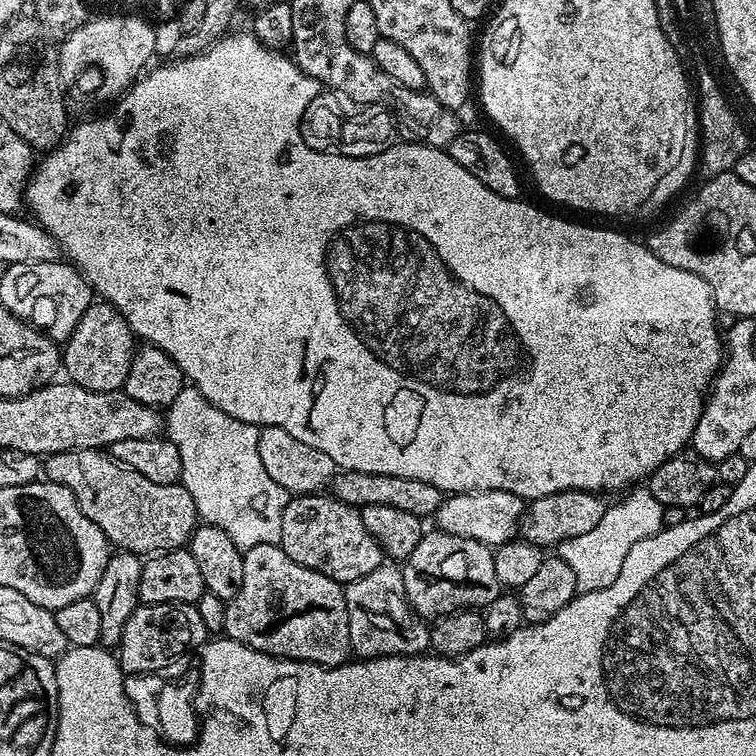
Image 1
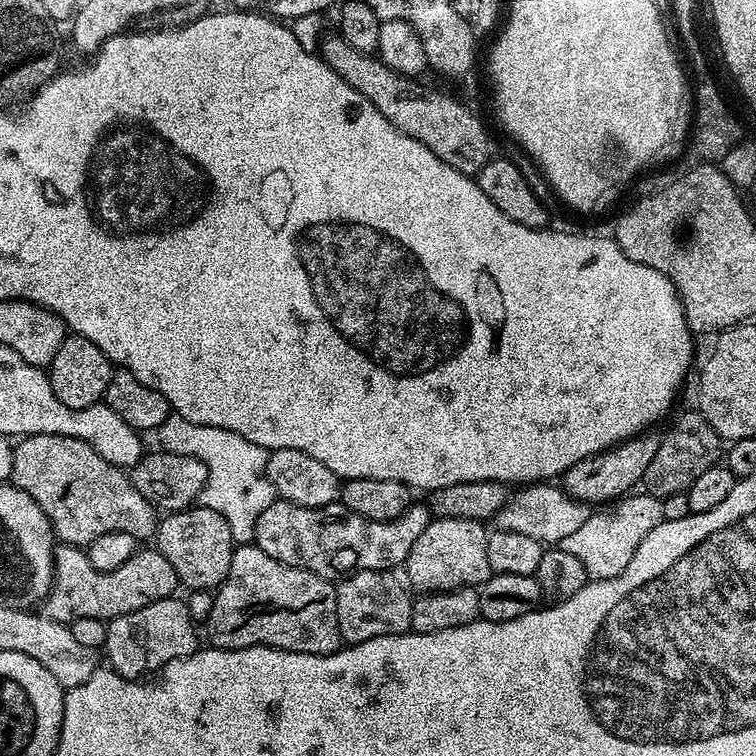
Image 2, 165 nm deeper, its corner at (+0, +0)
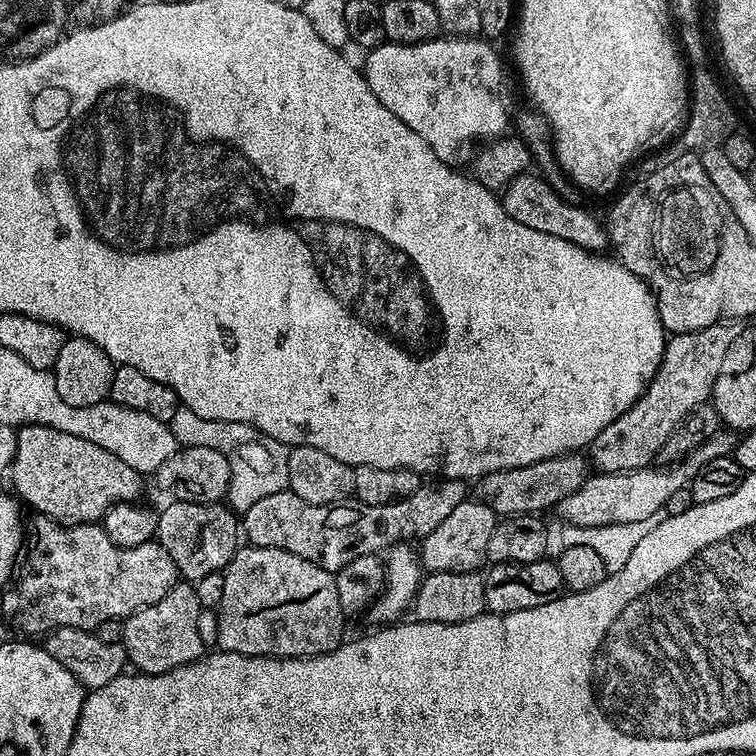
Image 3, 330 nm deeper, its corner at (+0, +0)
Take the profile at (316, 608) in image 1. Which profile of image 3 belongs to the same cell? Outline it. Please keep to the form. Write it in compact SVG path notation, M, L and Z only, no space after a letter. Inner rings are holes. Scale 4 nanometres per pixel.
M244 546L237 551L227 568L222 572L224 585L222 586L222 598L215 609L216 615L216 640L220 643L219 651L233 656L274 656L277 658L311 658L313 656L324 656L327 652L332 652L345 639L344 620L346 613L340 609L338 602L338 592L336 590L336 578L333 573L325 568L320 568L317 564L306 562L298 558L298 554L290 554L286 550L277 548L254 548Z

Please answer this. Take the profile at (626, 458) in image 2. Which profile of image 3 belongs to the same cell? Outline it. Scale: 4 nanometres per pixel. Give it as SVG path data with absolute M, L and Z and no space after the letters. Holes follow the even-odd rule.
M721 322L697 332L673 335L665 343L659 368L643 395L617 420L610 422L610 426L606 426L590 446L591 463L595 467L597 464L601 473L636 472L639 468L649 467L659 457L666 438L670 438L676 425L685 423L689 413L696 410L691 408L711 397L722 370L722 358L726 358L730 346L736 341L736 327L735 323Z

